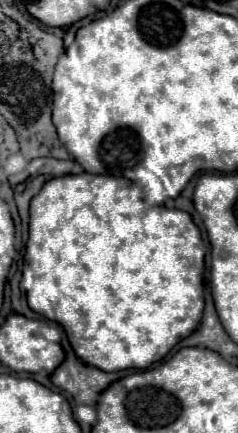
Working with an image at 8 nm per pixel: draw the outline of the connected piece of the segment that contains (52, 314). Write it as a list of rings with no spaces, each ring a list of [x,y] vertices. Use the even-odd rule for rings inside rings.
[[[67,174],[59,178],[51,178],[41,192],[31,200],[31,216],[29,216],[29,240],[25,248],[25,266],[20,289],[26,296],[29,308],[49,320],[55,320],[67,332],[67,338],[75,350],[75,354],[89,366],[95,366],[105,372],[127,370],[127,368],[149,368],[151,364],[159,362],[167,356],[167,352],[181,340],[187,338],[199,324],[201,314],[205,308],[204,302],[204,269],[205,246],[199,228],[191,220],[187,212],[169,209],[163,204],[151,206],[145,200],[145,194],[136,182],[129,182],[127,178],[113,178],[113,176],[97,176],[97,174]]]

